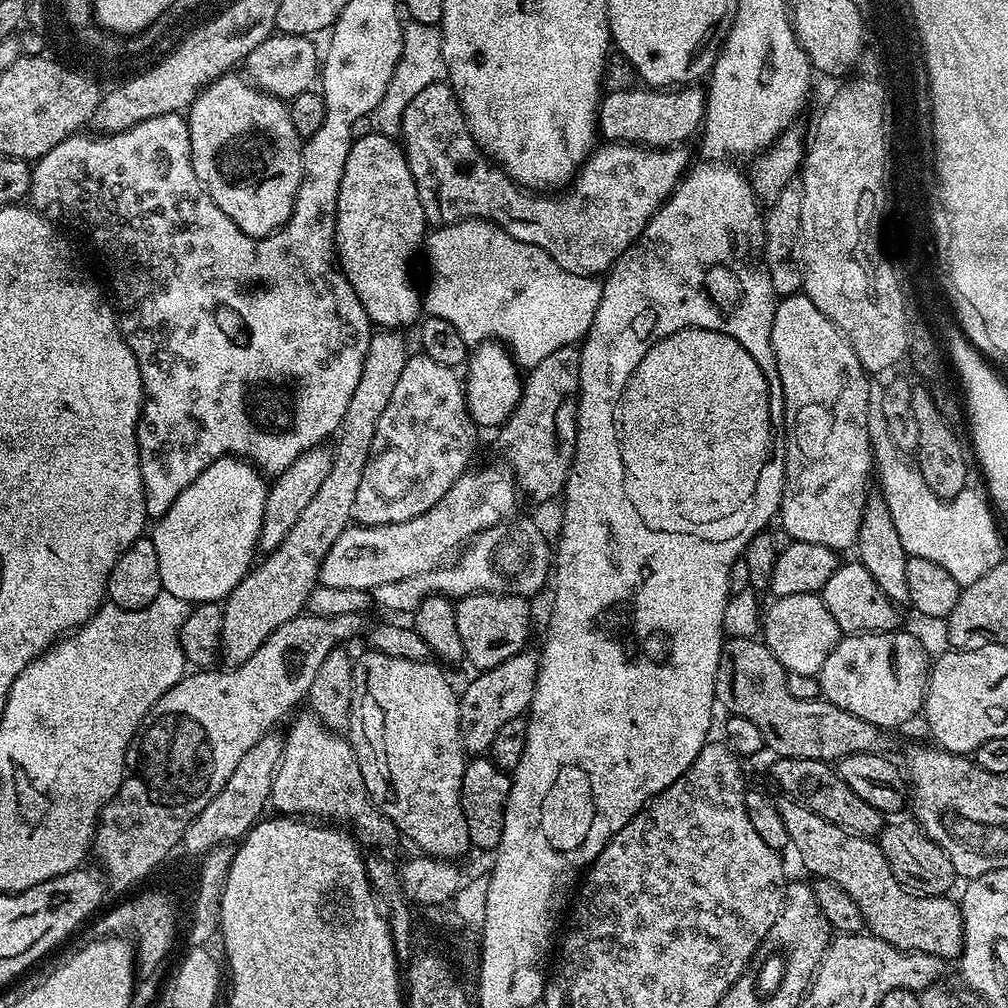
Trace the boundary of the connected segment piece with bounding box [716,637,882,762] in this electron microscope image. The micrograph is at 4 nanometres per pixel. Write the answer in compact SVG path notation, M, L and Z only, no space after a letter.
M731 637L725 639L724 646L720 650L718 658L718 674L716 675L716 704L725 708L725 713L750 718L758 730L762 730L764 747L777 757L789 756L790 758L802 758L803 760L823 760L835 762L844 756L855 752L871 752L877 747L882 736L881 729L876 728L870 722L834 706L823 698L819 700L806 700L794 698L788 689L788 673L774 658L769 648L764 647L764 641L760 638L748 639L746 637Z

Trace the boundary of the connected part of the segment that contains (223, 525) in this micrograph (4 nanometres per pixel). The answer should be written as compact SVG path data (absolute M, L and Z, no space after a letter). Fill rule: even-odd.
M223 456L206 466L206 470L202 470L202 474L198 474L198 478L194 478L194 482L190 482L178 498L174 498L170 510L166 510L166 514L150 528L150 539L154 542L154 551L158 553L158 574L163 591L174 594L174 598L182 598L189 606L228 599L258 556L269 490L263 479L265 477L255 464L239 456Z

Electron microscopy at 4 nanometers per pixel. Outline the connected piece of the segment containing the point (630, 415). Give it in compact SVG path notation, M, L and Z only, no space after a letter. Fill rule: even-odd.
M683 328L658 341L648 351L646 358L638 362L634 374L628 380L624 393L620 395L620 400L616 404L616 437L624 467L624 495L630 498L634 510L638 510L638 518L642 523L650 530L658 530L670 536L690 536L703 533L705 531L703 528L708 528L719 520L730 519L735 512L743 513L752 503L752 495L758 486L758 474L762 474L762 466L774 452L772 408L774 402L768 393L766 374L762 374L758 362L750 358L746 346L742 346L734 338L718 330Z

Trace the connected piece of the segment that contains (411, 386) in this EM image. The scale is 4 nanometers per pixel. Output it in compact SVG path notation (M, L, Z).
M409 355L390 403L382 410L382 418L378 418L378 430L374 430L374 446L370 446L370 458L366 470L362 470L362 482L354 497L352 519L355 523L378 526L402 522L406 518L400 501L404 484L408 488L417 487L417 498L427 501L428 492L445 492L469 467L468 455L477 429L468 415L461 377L456 375L453 369L434 362L434 358Z

